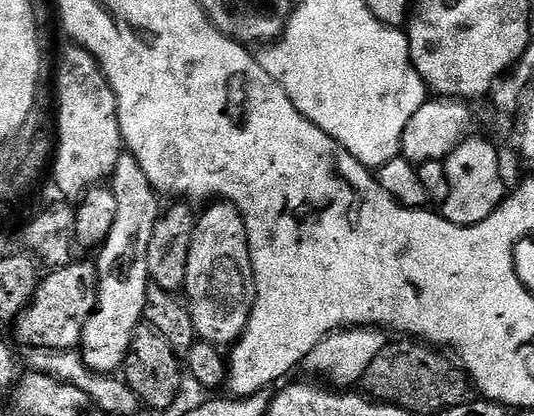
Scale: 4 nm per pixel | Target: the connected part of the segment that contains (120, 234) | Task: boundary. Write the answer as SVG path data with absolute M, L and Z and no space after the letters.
M123 151L122 156L116 162L116 170L108 187L116 194L116 222L112 222L112 230L108 230L106 239L97 249L97 252L99 251L98 260L96 259L98 305L84 326L80 351L89 368L97 372L114 374L125 365L132 334L144 320L144 298L147 288L151 285L148 274L148 242L152 242L154 223L160 215L160 207L158 208L160 196L148 182L148 174L144 174L140 162L136 162L136 158L128 151Z

